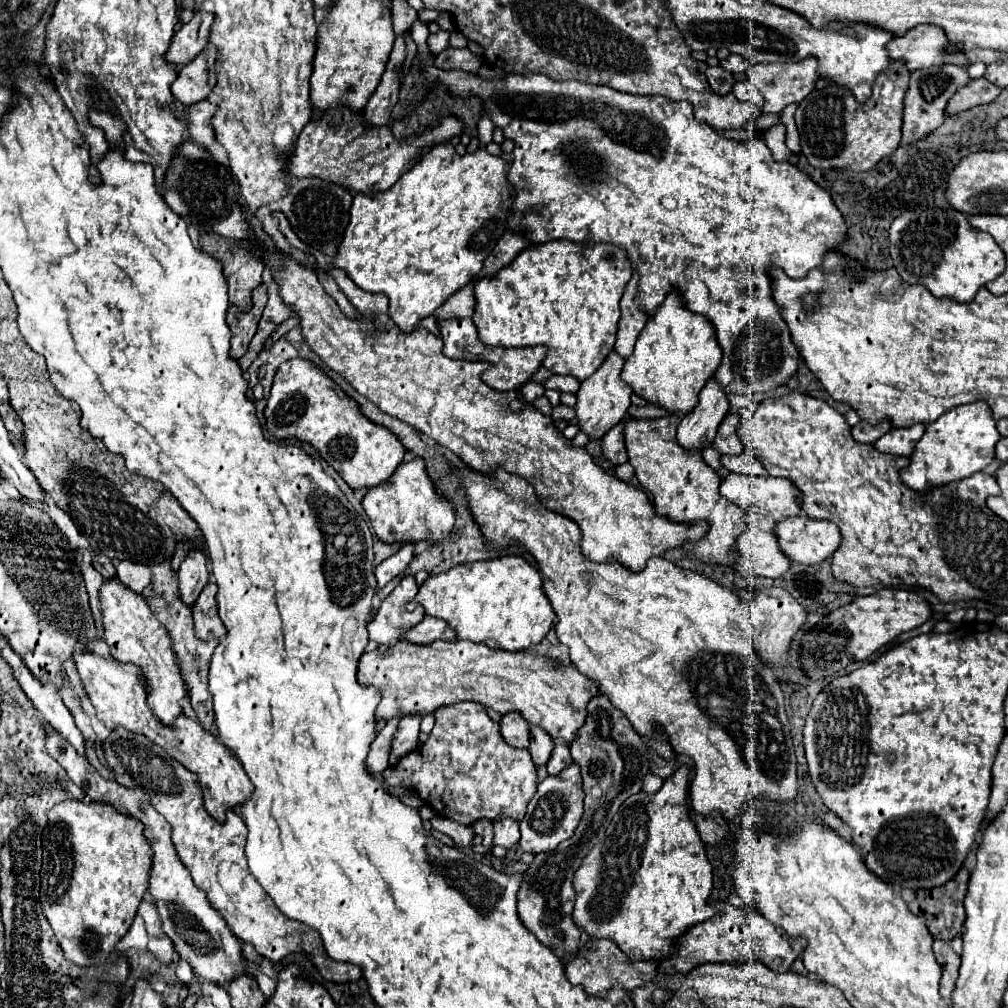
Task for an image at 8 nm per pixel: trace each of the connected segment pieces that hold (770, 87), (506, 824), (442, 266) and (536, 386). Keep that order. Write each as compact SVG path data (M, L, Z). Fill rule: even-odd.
M809 56L801 62L787 62L787 64L753 64L747 70L747 78L753 82L753 86L765 96L765 104L761 108L763 114L775 114L781 112L787 104L793 102L801 102L803 98L807 98L807 94L811 94L811 90L815 90L815 84L819 80L819 72L817 72L817 60L815 56Z
M501 818L499 822L493 822L493 826L495 826L493 844L511 848L519 840L519 822L515 822L513 818Z
M451 144L433 146L389 190L355 194L351 220L339 244L335 266L345 270L359 288L385 294L389 298L389 316L403 332L409 332L419 320L441 308L457 290L475 280L485 258L507 230L513 204L507 172L509 162L501 156L491 156L487 150L459 156Z
M527 382L519 392L523 394L523 400L527 400L527 402L533 404L539 396L545 394L545 386L539 384L539 382Z

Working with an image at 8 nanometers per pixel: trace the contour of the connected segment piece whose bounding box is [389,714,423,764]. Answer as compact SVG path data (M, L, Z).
M409 714L409 716L405 716L405 718L399 722L397 734L395 734L393 744L391 744L391 748L393 748L393 750L391 750L391 756L389 756L389 762L391 762L391 764L397 764L405 754L409 754L411 750L417 748L421 718L423 718L423 716Z

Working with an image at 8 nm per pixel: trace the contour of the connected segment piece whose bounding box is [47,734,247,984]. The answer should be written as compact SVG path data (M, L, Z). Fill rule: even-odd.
M59 734L47 736L47 752L67 770L69 778L91 796L93 802L111 804L117 812L139 820L145 826L145 838L153 848L153 864L149 872L149 894L155 900L159 916L163 920L163 932L173 940L179 956L187 960L203 978L215 984L231 982L235 976L247 972L247 962L241 956L241 942L227 928L225 920L217 910L211 908L205 894L193 884L189 870L181 864L173 842L171 842L171 826L169 822L151 806L149 796L141 788L125 788L115 780L105 780L101 774L81 758L73 746L69 746Z

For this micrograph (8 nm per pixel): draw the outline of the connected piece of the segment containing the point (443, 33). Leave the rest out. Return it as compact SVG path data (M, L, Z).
M439 30L437 34L431 34L429 40L427 40L429 50L431 50L433 54L439 54L439 52L447 50L447 48L449 48L449 36L451 36L451 32L447 32L447 30Z

